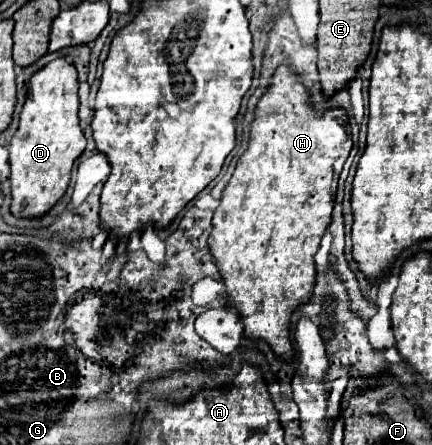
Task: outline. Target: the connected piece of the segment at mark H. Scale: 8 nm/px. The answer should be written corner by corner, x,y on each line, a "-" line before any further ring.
280,65
272,77
270,91
264,93
256,107
256,117
250,129
250,145
238,159
234,175
222,193
208,239
210,253
226,285
228,303
236,307
244,325
244,335
250,339
264,339
280,361
294,359
290,315
298,305
310,301
312,287
316,283
314,255
332,221
338,177
352,149
344,109
326,111
322,117
318,117
318,111
314,111
308,97
308,89
300,83
298,75
294,75
288,65

